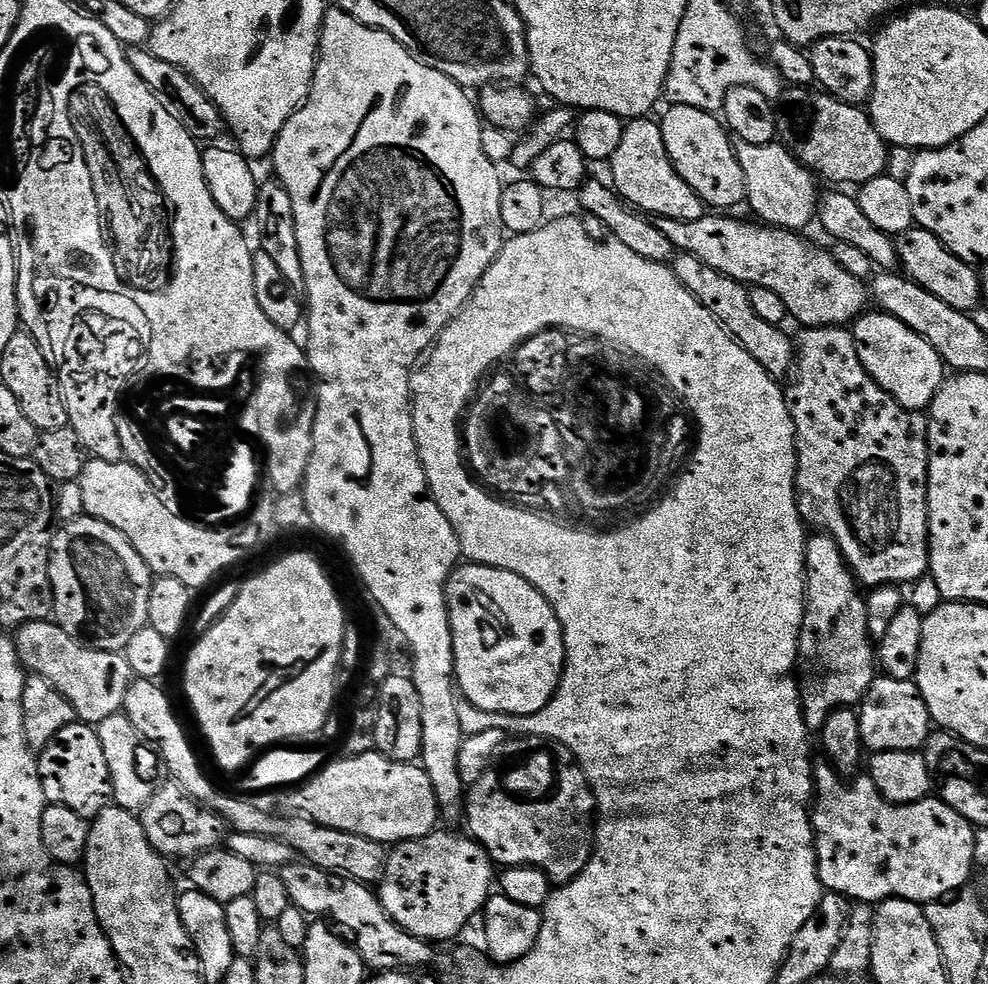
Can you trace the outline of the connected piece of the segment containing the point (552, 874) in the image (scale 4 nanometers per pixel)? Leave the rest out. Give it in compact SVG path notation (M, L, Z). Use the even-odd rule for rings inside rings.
M555 742L543 746L545 748L541 752L530 753L528 760L510 761L508 780L502 773L489 770L478 783L471 785L466 796L467 831L471 839L488 851L497 865L513 868L529 864L531 868L540 868L553 885L559 886L571 882L588 865L592 856L596 800L584 771L572 759L571 752ZM524 792L528 792L532 800L523 800Z

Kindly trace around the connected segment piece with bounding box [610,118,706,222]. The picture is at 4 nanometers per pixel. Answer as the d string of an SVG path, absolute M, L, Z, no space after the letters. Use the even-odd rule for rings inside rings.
M652 118L627 121L622 134L622 146L614 150L610 161L612 167L611 187L625 205L631 206L649 217L670 218L682 222L694 222L706 215L706 205L686 181L668 157L666 142L662 142L662 130Z

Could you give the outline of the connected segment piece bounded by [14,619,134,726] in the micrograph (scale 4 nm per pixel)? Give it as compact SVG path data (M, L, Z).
M51 619L35 620L15 629L14 643L20 663L31 675L46 678L46 682L74 706L77 721L95 726L106 718L121 715L126 690L130 690L134 679L123 652L91 648L81 640L70 638L70 634Z

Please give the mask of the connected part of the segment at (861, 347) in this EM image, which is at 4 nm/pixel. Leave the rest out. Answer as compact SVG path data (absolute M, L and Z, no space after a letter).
M865 311L856 317L850 331L866 374L906 410L924 412L946 379L946 365L938 350L889 312Z

